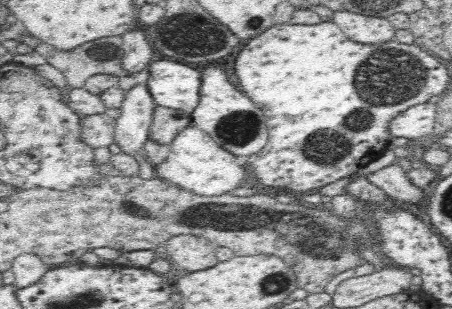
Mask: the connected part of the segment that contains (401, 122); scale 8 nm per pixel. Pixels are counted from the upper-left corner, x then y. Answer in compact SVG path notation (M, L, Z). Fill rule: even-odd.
M433 103L416 104L389 122L389 134L395 138L418 141L422 136L431 136L435 119L436 106Z

